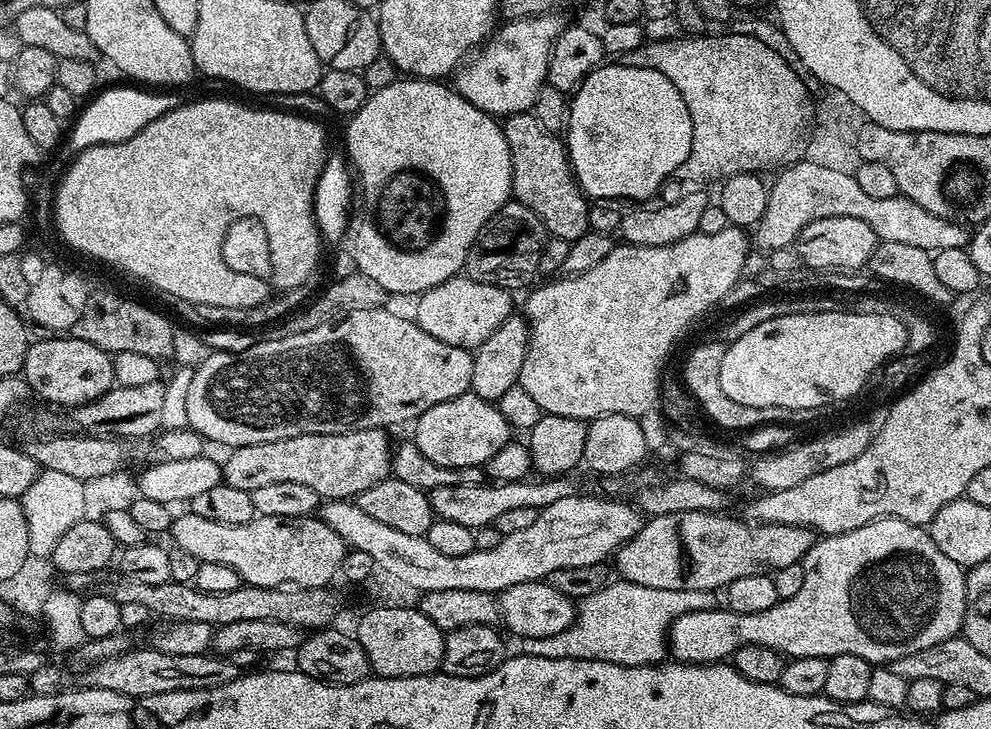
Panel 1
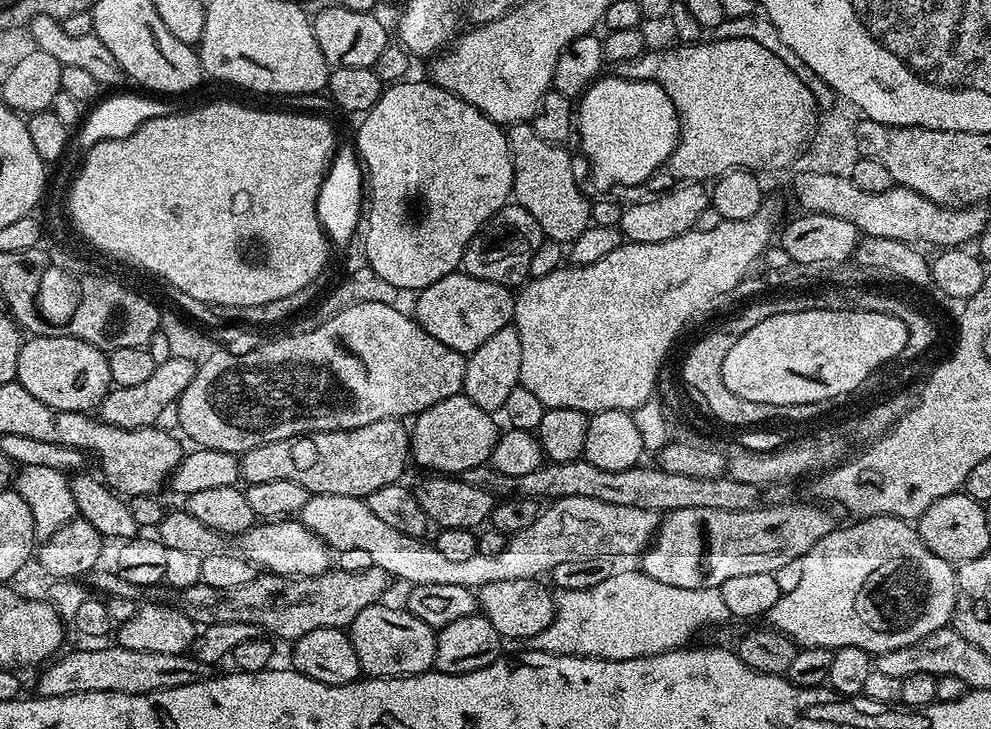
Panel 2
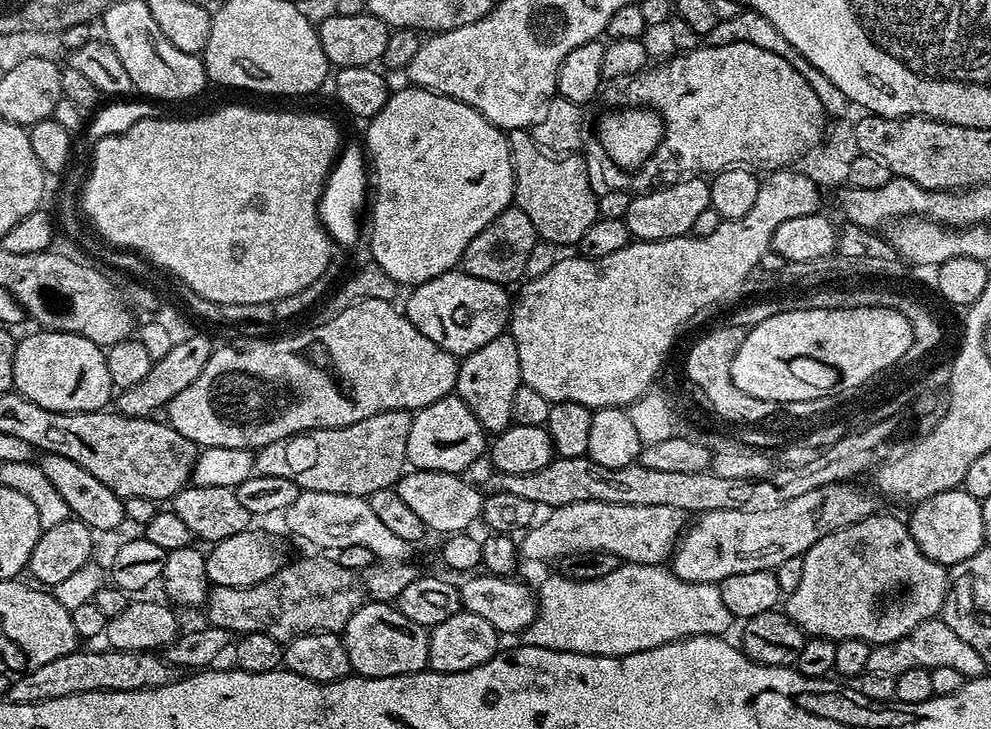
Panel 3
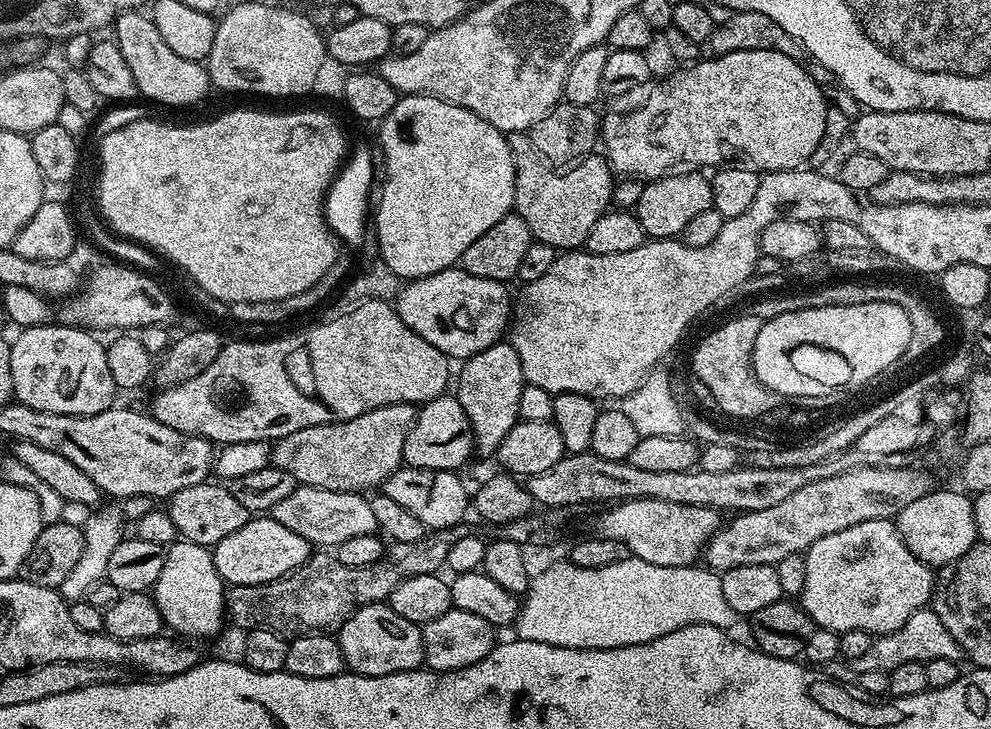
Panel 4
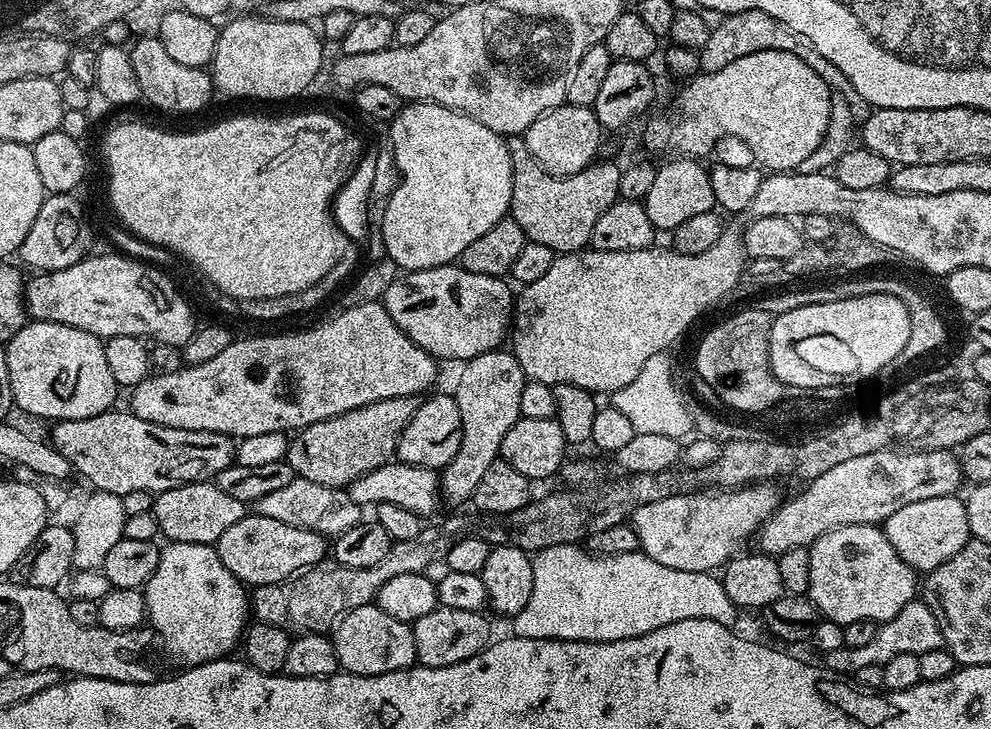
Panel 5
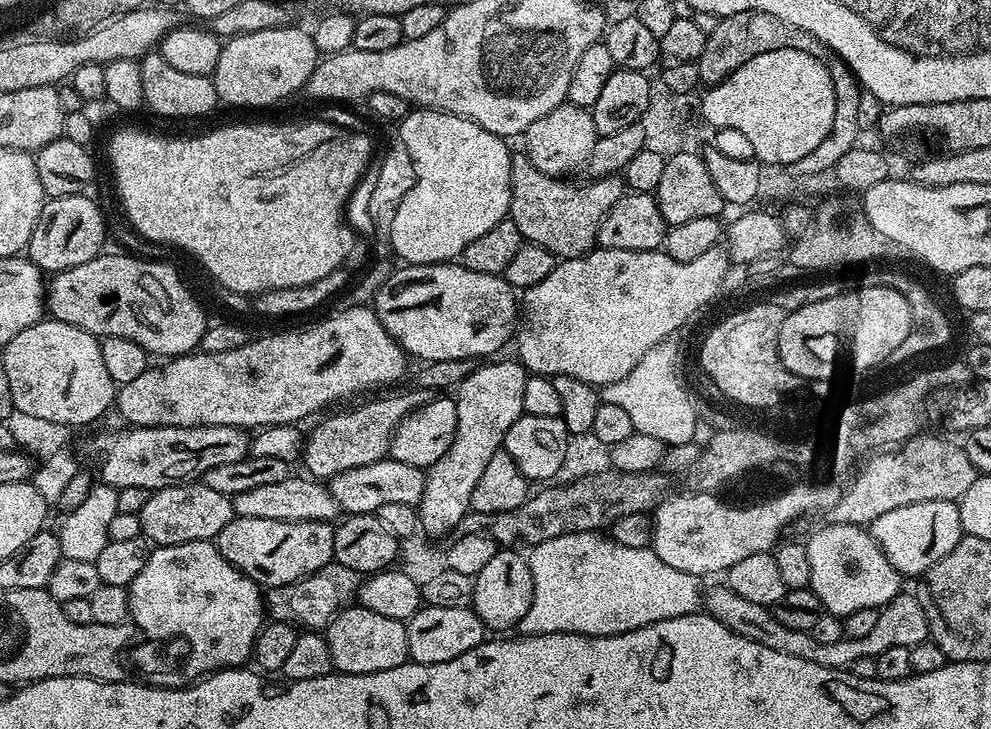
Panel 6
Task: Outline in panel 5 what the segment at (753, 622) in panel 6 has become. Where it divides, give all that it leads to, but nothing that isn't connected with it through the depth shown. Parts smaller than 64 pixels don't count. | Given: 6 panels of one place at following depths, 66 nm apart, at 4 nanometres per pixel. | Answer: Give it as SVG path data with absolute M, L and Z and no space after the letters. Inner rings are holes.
M917 598L906 602L906 606L902 606L902 610L898 610L898 614L894 618L883 621L877 627L872 641L866 642L862 646L843 647L825 652L822 656L822 664L823 667L837 674L855 674L858 670L862 670L862 666L874 666L875 664L883 666L897 654L921 656L926 654L926 650L938 650L943 647L942 630L938 626L930 606L926 606L923 599Z

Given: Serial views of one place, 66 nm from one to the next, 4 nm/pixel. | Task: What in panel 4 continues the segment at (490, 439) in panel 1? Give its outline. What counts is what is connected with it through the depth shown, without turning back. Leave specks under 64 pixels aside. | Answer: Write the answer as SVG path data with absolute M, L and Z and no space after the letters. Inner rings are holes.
M445 394L434 398L429 404L423 405L416 413L414 426L406 434L406 446L404 447L404 464L409 468L429 468L430 470L460 470L474 454L474 441L472 439L472 427L470 418L466 418L466 410L462 410L462 402L458 402L455 395Z

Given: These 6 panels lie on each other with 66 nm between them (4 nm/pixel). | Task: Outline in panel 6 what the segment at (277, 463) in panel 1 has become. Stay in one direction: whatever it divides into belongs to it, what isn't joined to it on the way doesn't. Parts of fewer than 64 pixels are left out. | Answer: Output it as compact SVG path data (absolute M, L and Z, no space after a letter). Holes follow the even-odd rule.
M413 386L409 392L396 392L392 397L380 394L377 400L360 404L349 412L338 412L334 416L325 415L320 425L311 433L307 433L302 453L302 464L305 464L307 475L321 482L342 474L342 470L354 470L354 466L370 466L370 462L378 462L389 455L388 447L392 441L394 422L420 407L429 404L434 398L431 388Z

